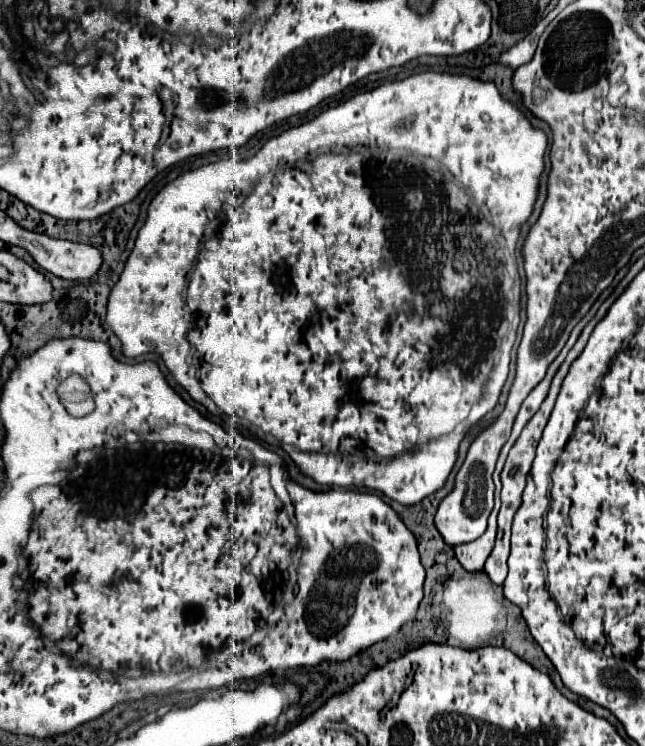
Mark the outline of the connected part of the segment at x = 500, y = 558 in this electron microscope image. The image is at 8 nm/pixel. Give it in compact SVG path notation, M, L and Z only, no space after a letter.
M563 362L563 364L561 364L559 372L557 372L557 374L555 374L555 378L553 378L553 384L551 384L549 396L545 398L545 402L543 402L541 410L533 416L533 420L529 420L529 424L525 426L525 430L521 432L519 440L515 442L515 446L511 448L511 452L509 452L509 456L507 456L505 468L503 468L503 472L501 472L501 482L503 482L501 502L503 502L503 504L501 504L501 510L499 510L499 530L497 530L495 548L493 548L493 552L491 552L491 558L487 560L487 566L489 566L489 564L491 564L491 566L503 566L503 564L505 564L505 560L507 560L507 554L509 554L509 534L511 534L511 522L513 522L515 512L517 512L517 510L519 510L519 506L521 506L521 494L523 494L523 488L525 488L525 476L527 476L527 474L529 474L529 470L531 470L531 464L533 464L533 458L535 458L535 448L537 448L537 444L539 444L539 440L541 440L541 434L543 434L543 428L545 428L545 424L547 424L549 416L551 416L551 410L553 410L555 398L557 398L557 394L559 394L559 388L561 388L561 384L563 384L565 376L567 376L569 366L571 366L571 364L567 364L567 362Z

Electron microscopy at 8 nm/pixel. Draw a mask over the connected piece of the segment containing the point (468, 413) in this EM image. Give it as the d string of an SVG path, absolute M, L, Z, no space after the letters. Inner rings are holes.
M425 72L425 74L415 74L415 76L409 76L409 78L405 78L405 80L401 80L401 82L391 82L391 84L385 84L385 86L379 86L379 88L375 88L375 90L371 90L371 92L363 92L363 94L357 94L357 96L353 96L353 98L349 98L349 100L347 100L347 102L345 102L345 104L341 104L341 106L337 106L337 108L331 108L331 110L327 110L327 112L323 112L323 114L321 114L321 116L317 116L317 118L314 118L314 119L313 119L313 120L311 120L311 121L308 121L308 122L306 122L306 123L303 123L303 124L301 124L301 125L299 125L299 126L296 126L296 127L291 127L291 128L289 128L289 129L287 129L287 130L284 130L284 131L283 131L283 132L281 132L281 133L280 133L280 134L279 134L279 135L277 135L277 136L275 136L275 137L273 137L273 138L271 138L271 139L269 139L269 142L266 142L266 143L265 143L265 146L263 146L263 148L261 148L261 150L259 150L259 152L257 152L257 154L255 154L255 155L254 155L254 156L253 156L253 158L249 158L249 159L245 159L245 160L243 160L243 162L241 162L241 160L233 160L233 158L229 158L229 160L221 160L221 162L215 162L215 164L207 164L207 166L201 166L201 168L197 168L197 170L191 170L191 172L185 172L185 174L183 174L183 176L179 176L179 178L177 178L177 180L173 180L173 182L169 182L169 184L167 184L167 186L165 186L165 188L163 188L163 190L161 190L161 192L159 192L159 194L157 194L157 196L155 196L155 198L153 198L153 202L151 202L151 206L149 206L149 214L147 214L147 220L145 220L145 224L143 224L143 228L141 228L141 230L139 230L139 236L137 236L137 242L135 242L135 248L133 248L133 252L131 252L131 256L129 256L129 260L127 260L127 264L125 264L125 270L123 270L123 274L121 274L121 278L119 278L119 282L117 282L117 284L115 284L115 288L113 288L113 290L111 290L111 296L109 296L109 304L107 304L107 322L109 322L109 328L111 328L111 330L113 330L113 332L115 332L115 334L117 334L117 336L119 336L119 340L121 340L121 342L123 342L123 352L125 352L125 356L129 356L129 358L135 358L135 356L139 356L139 354L147 354L147 352L149 352L149 350L151 350L151 352L157 352L157 354L159 354L159 356L161 356L161 358L163 358L163 360L165 360L165 364L167 364L167 368L169 368L169 370L171 370L171 374L173 374L173 378L175 378L175 380L177 380L177 382L179 382L179 384L181 384L181 386L183 386L183 388L185 388L185 390L187 390L187 392L189 392L189 394L191 394L191 398L193 398L193 400L195 400L195 402L201 402L201 404L203 404L203 406L205 406L205 407L206 407L206 408L207 408L207 410L208 410L208 412L209 412L209 413L210 413L210 414L212 414L212 415L221 415L221 413L220 413L220 411L219 411L219 408L221 408L221 410L223 410L223 412L225 412L225 414L229 414L229 416L239 416L239 418L245 418L245 420L249 420L249 422L251 422L251 424L255 424L255 426L259 426L259 428L261 428L261 430L263 430L263 432L267 432L267 434L271 434L271 436L275 436L275 438L277 438L277 440L279 440L279 442L281 442L281 444L285 444L285 452L287 452L287 454L289 454L289 456L291 456L291 458L293 458L293 460L295 460L295 462L297 462L297 466L299 466L299 468L301 468L301 472L303 472L303 474L307 474L307 476L311 476L311 478L315 478L315 480L317 480L317 482L319 482L319 484L323 484L323 486L341 486L341 488L347 488L347 486L363 486L363 488L369 488L369 490L379 490L379 492L383 492L383 494L385 494L385 496L387 496L387 498L391 498L391 500L397 500L397 502L399 502L399 504L405 504L405 506L411 506L411 504L417 504L417 502L421 502L421 500L423 500L423 498L425 498L425 496L429 496L429 494L433 494L433 492L435 492L435 490L439 490L439 488L441 488L441 486L443 486L443 484L445 484L445 480L447 480L447 476L449 476L449 472L451 472L451 468L453 468L453 464L455 464L455 458L457 458L457 446L459 446L459 440L461 440L461 438L463 438L463 436L465 436L465 434L467 434L467 430L469 430L469 428L471 428L471 426L473 426L473 424L475 424L475 422L479 422L479 420L481 420L481 418L483 418L483 414L487 414L487 412L489 412L489 410L493 410L493 408L495 408L495 404L497 404L497 398L499 398L499 392L501 392L501 388L503 388L503 384L505 384L505 380L507 380L507 374L509 374L509 365L510 365L510 362L511 362L511 348L513 348L513 342L515 342L515 332L517 332L517 326L519 326L519 296L517 296L517 298L515 298L515 294L513 294L513 290L511 290L511 320L513 320L513 328L511 328L511 322L509 322L509 310L507 310L507 302L509 302L509 296L507 296L507 294L509 294L509 284L511 284L511 288L513 288L513 284L515 284L515 278L519 278L519 274L517 274L517 262L515 262L515 254L513 254L513 248L515 248L515 242L517 242L517 238L519 238L519 228L521 228L521 224L523 224L523 222L525 222L525 220L527 220L527 218L529 218L529 214L531 214L531 210L533 210L533 202L535 202L535 198L537 198L537 182L539 182L539 174L541 174L541 170L543 170L543 154L545 154L545 148L547 148L547 136L545 136L545 134L543 134L543 132L541 132L541 130L535 130L535 128L533 128L533 126L531 126L531 124L529 124L529 120L527 120L527 118L525 118L525 116L523 116L523 114L521 114L521 112L519 112L519 110L517 110L517 108L515 108L515 106L513 106L513 104L511 104L511 102L507 102L507 100L499 100L499 92L497 92L497 88L495 88L495 84L493 84L493 82L479 82L479 80L473 80L473 78L467 78L467 76L457 76L457 74L439 74L439 72ZM375 136L385 136L385 138L407 138L407 140L409 140L409 144L411 144L411 148L415 148L415 150L417 150L417 152L423 152L423 154L425 154L425 156L431 156L431 158L435 158L435 160L437 160L437 162L439 162L439 164L446 164L446 166L449 166L449 171L448 171L448 170L447 170L447 171L446 171L446 172L447 172L447 174L437 174L437 170L435 170L435 168L431 168L431 166L425 166L425 164L423 164L423 162L421 162L421 160L417 160L417 162L415 162L415 164L411 164L411 162L409 162L409 154L407 154L407 152L405 152L405 150L391 150L391 148L385 148L385 150L381 150L381 148L377 148L377 144L375 144ZM221 210L227 210L227 212L225 212L225 214L227 214L227 215L226 215L226 217L225 217L225 221L224 221L224 223L223 223L223 226L222 226L222 228L221 228L221 231L219 231L219 232L217 232L217 233L216 233L216 234L215 234L215 235L214 235L214 236L213 236L213 237L211 237L211 238L209 238L209 239L207 239L207 240L206 240L206 241L205 241L205 242L204 242L204 244L203 244L203 249L202 249L202 251L201 251L201 242L203 242L203 238L205 238L205 226L207 226L207 224L209 224L209 222L211 222L211 220L213 220L213 218L217 218L217 214L219 214L219 212L221 212ZM192 354L193 354L193 364L195 364L195 368L197 368L197 378L199 378L199 368L201 368L201 380L199 380L199 382L201 382L201 386L199 386L199 382L197 382L197 380L193 380L193 378L189 378L189 369L190 369L190 367L193 367L193 366L192 366L192 362L191 362L191 361L192 361Z

